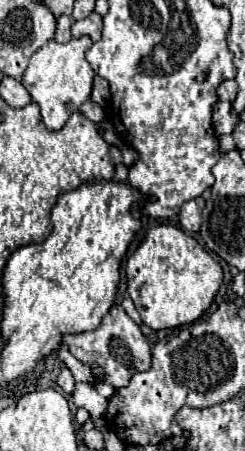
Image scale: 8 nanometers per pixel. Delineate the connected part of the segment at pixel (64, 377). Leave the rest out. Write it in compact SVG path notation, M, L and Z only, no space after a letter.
M63 369L63 371L59 373L57 383L59 383L59 387L61 387L61 389L63 389L67 395L71 395L71 393L73 393L75 379L73 379L73 375L71 375L71 371L69 371L69 369Z

